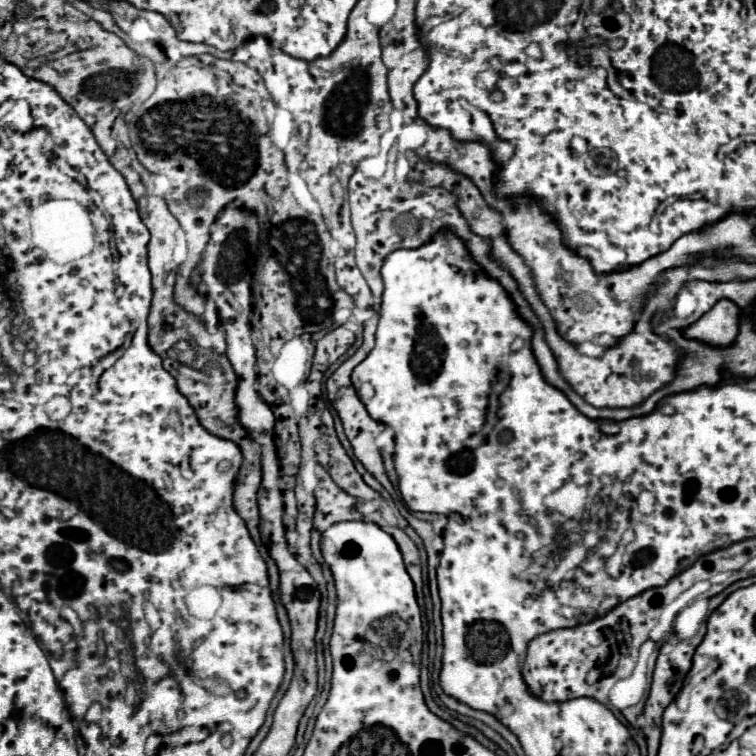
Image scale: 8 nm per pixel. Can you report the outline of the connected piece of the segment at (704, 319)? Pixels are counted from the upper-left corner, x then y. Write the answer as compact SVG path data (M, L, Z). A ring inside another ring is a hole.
M722 300L712 310L702 314L694 324L690 324L682 332L684 338L704 342L710 348L724 348L724 346L734 344L734 340L736 340L736 334L734 334L734 316L730 316L728 304L734 308L736 314L742 312L740 306L734 304L732 300L728 300L728 302ZM720 308L722 308L722 314L720 314Z

